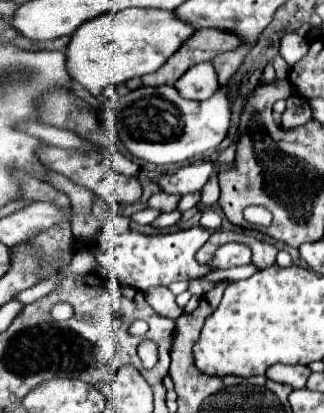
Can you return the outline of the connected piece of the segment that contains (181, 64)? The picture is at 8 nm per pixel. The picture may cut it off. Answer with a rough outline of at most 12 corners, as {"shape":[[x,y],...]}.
{"shape":[[201,28],[145,86],[173,84],[187,68],[239,46],[235,34]]}

